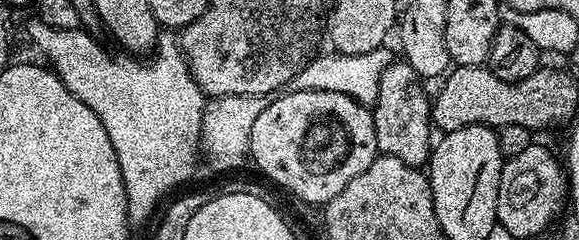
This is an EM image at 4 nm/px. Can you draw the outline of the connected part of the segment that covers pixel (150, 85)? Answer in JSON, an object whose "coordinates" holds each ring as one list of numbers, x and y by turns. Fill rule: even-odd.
{"coordinates":[[37,16,31,17,26,34,47,58,45,61,64,88,100,116,100,124,104,124,104,132,108,132,120,164,130,221,134,224,144,221,154,209,159,209,158,201,169,190,188,181,198,162,200,166,202,121,208,98,196,84,177,37,163,33,158,45,143,60,126,52,109,54,101,46,103,43,85,30,48,28]]}

